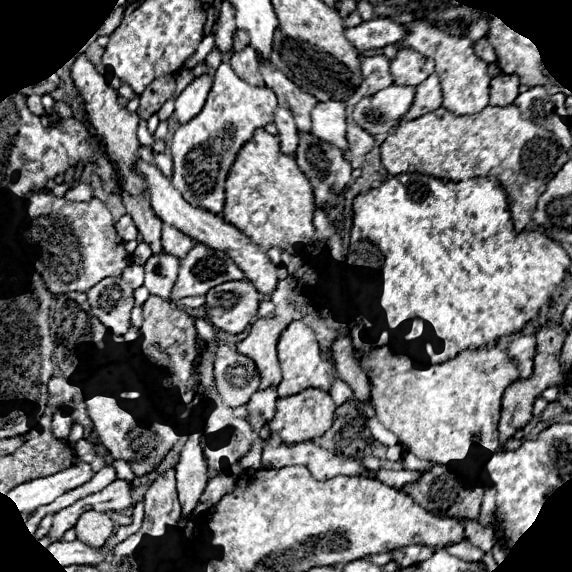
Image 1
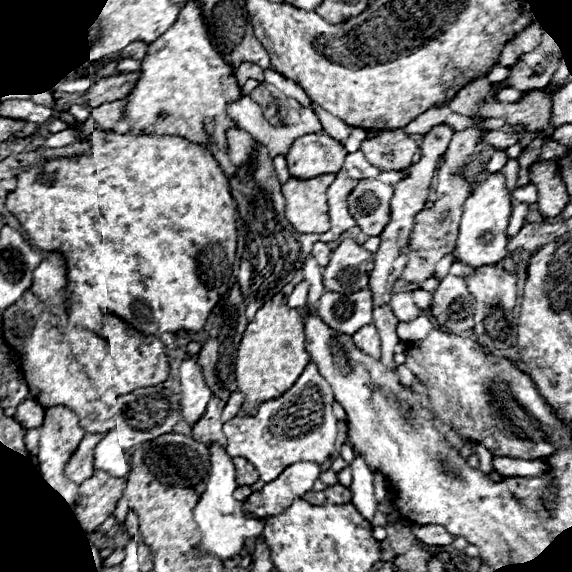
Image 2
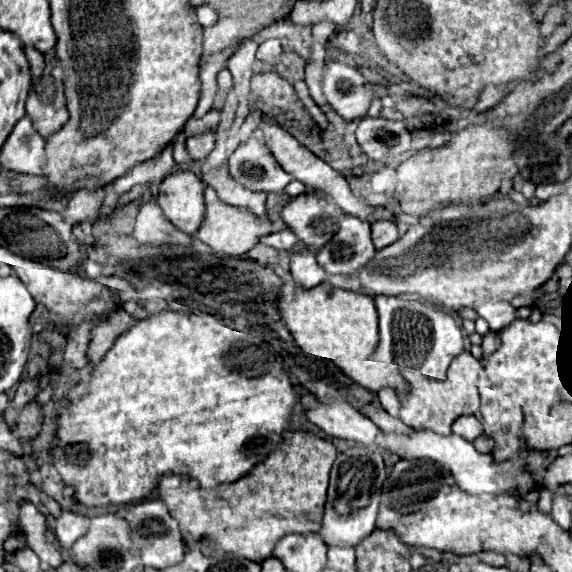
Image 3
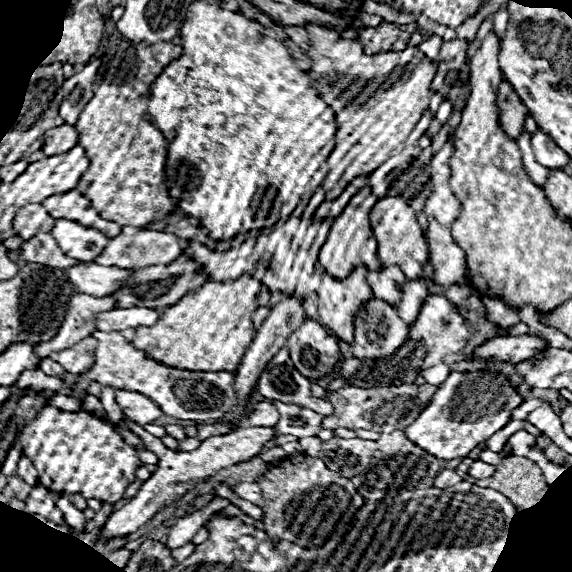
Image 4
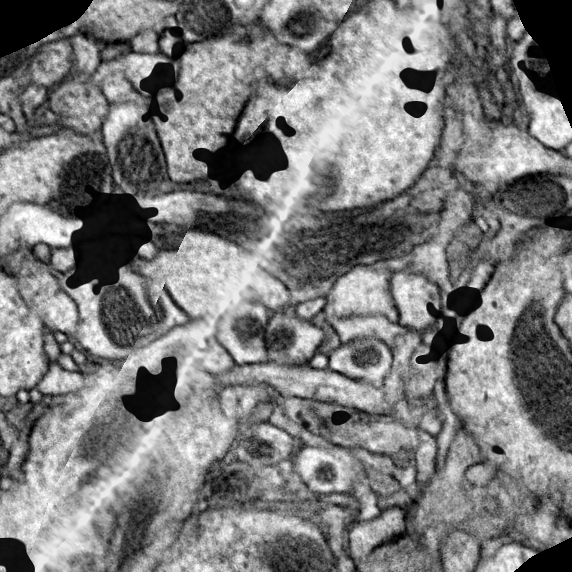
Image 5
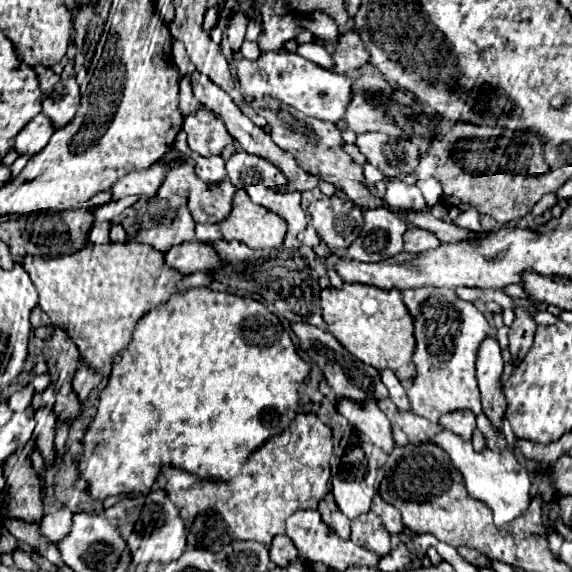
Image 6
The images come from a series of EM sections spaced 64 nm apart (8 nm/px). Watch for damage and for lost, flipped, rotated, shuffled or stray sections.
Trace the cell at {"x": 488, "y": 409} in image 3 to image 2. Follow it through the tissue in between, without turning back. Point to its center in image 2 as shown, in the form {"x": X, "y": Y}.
{"x": 275, "y": 498}

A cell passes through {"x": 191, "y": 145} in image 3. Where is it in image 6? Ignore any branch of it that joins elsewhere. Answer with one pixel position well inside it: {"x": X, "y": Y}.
{"x": 207, "y": 132}

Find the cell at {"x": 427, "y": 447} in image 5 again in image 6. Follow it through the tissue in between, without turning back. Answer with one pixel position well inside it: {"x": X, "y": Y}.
{"x": 238, "y": 22}

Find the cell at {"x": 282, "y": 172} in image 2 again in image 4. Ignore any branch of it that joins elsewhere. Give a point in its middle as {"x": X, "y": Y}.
{"x": 376, "y": 182}

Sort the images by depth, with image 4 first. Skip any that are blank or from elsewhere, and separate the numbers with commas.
4, 1, 6, 2, 5, 3

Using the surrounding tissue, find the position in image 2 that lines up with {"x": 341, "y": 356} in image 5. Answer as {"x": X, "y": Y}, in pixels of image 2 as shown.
{"x": 369, "y": 224}

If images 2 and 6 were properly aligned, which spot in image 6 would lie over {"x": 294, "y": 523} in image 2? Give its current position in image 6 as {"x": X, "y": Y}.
{"x": 526, "y": 399}

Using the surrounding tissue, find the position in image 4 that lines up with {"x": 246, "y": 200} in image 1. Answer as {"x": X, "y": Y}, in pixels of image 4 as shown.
{"x": 211, "y": 351}

